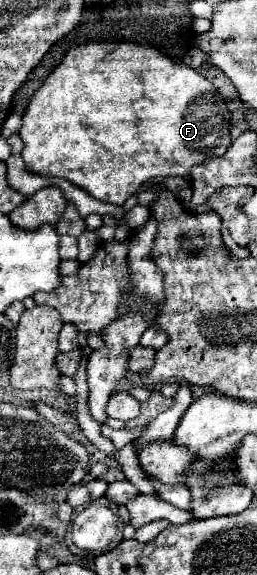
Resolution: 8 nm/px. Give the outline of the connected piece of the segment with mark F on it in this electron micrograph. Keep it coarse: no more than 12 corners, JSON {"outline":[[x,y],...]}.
{"outline":[[159,48],[69,50],[27,170],[121,206],[229,144],[213,84]]}

